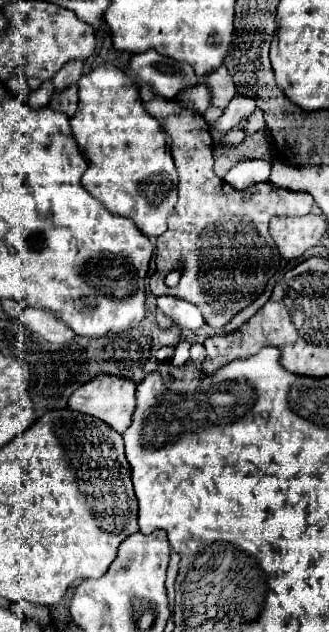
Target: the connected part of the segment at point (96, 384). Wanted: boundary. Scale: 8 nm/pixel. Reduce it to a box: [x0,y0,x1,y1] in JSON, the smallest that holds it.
[69,375,135,433]

